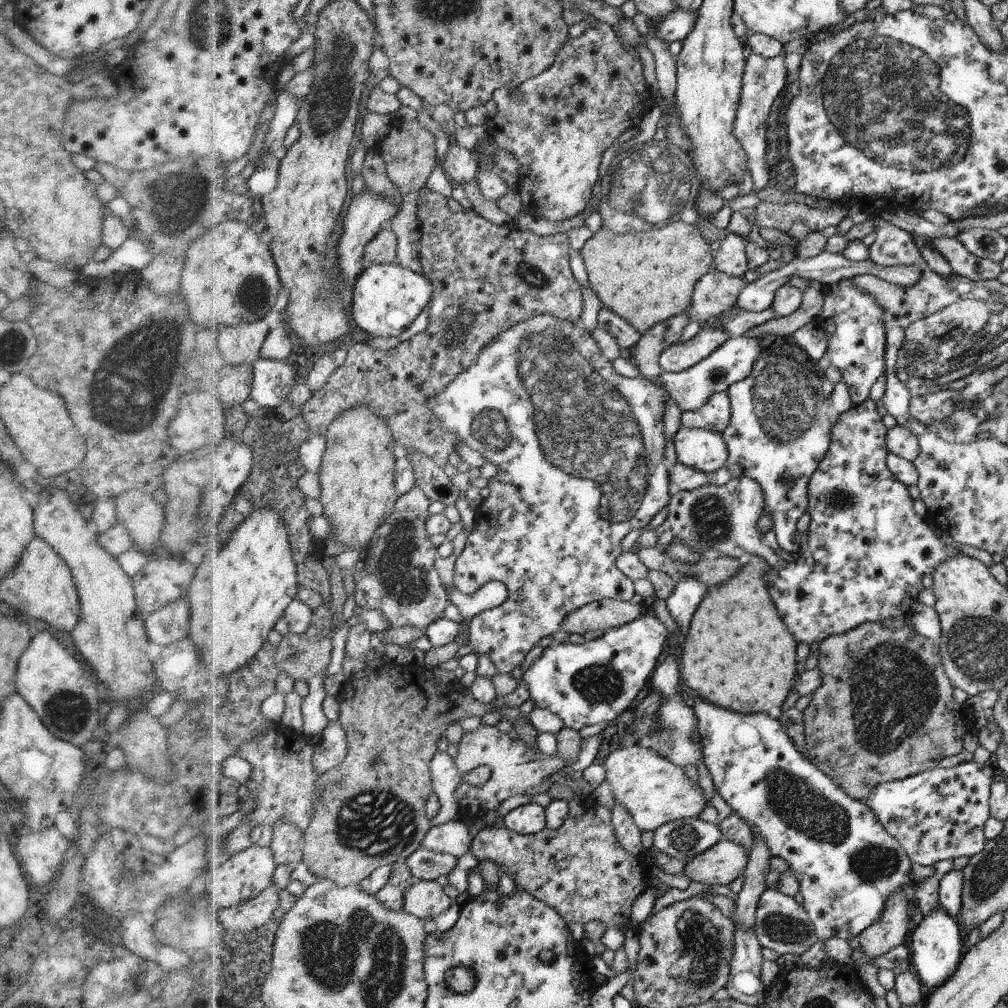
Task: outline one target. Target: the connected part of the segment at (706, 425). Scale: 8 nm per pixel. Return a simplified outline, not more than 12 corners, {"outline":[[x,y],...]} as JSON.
{"outline":[[725,391],[698,411],[681,413],[684,427],[723,433],[731,419]]}

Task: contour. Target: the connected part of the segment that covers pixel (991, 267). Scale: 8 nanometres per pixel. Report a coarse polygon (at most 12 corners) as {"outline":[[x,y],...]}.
{"outline":[[957,237],[931,246],[954,274],[973,281],[996,279],[1001,263],[974,256]]}

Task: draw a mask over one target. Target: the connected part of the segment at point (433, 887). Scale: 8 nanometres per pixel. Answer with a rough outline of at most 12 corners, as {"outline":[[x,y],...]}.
{"outline":[[421,879],[405,910],[423,919],[448,912],[454,900],[438,880]]}

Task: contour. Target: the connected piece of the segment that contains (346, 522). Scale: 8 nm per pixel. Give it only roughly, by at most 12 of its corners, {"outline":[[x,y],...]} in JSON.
{"outline":[[370,405],[327,432],[334,538],[366,549],[395,514],[395,432]]}

